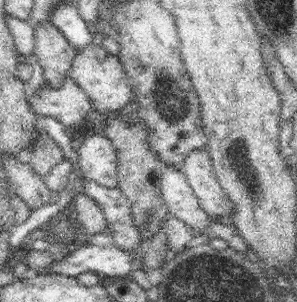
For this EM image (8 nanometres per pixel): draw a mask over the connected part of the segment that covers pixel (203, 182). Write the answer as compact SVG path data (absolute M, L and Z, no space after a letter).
M207 149L193 151L191 155L187 155L179 171L185 175L197 201L201 203L201 209L207 215L233 215L235 205L219 185Z

